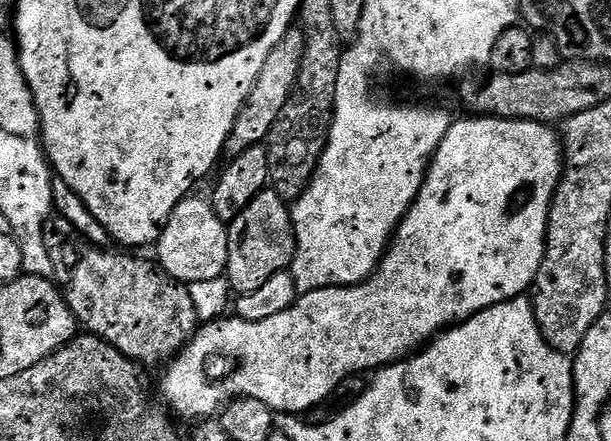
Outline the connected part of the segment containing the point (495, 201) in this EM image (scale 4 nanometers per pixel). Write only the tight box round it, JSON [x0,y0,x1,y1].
[161,115,563,418]

